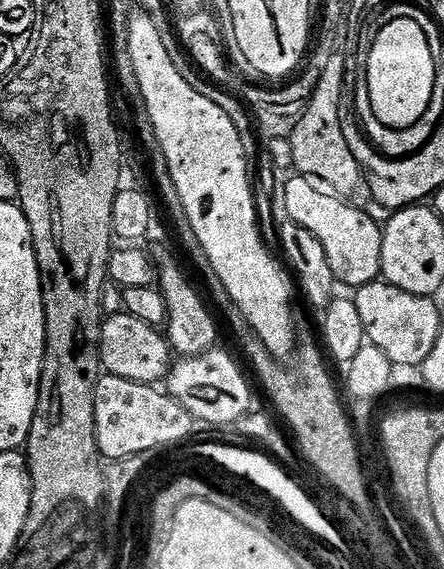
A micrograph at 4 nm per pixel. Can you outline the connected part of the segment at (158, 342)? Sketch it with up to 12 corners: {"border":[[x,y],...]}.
{"border":[[104,318],[99,362],[108,375],[159,385],[173,366],[158,327]]}

